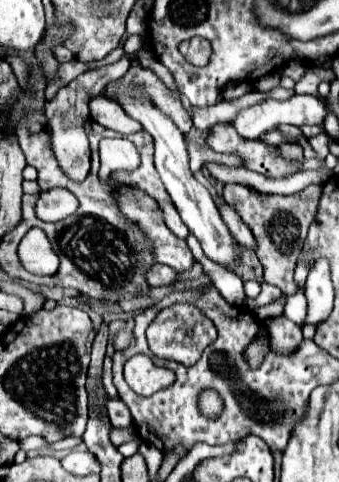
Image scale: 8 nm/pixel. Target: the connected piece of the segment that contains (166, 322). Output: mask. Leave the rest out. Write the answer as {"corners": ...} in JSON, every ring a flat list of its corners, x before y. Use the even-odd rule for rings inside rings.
{"corners":[[175,304,171,308,165,308,159,312,159,316,153,320,153,324,147,328,147,342,155,356,163,360,173,360,185,366,191,366,201,358,201,352,217,338,215,324,205,318,197,308,191,304],[189,332,193,332,189,336]]}

